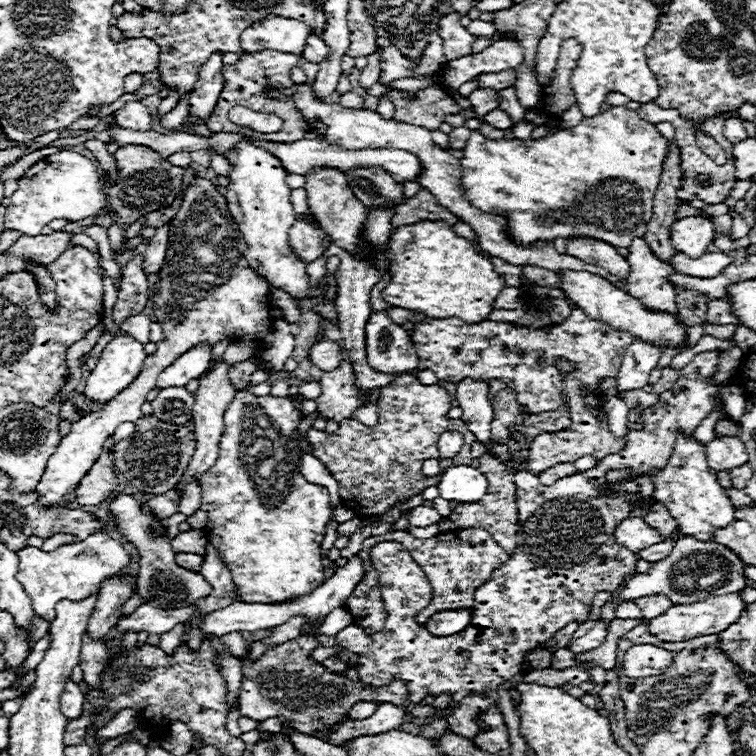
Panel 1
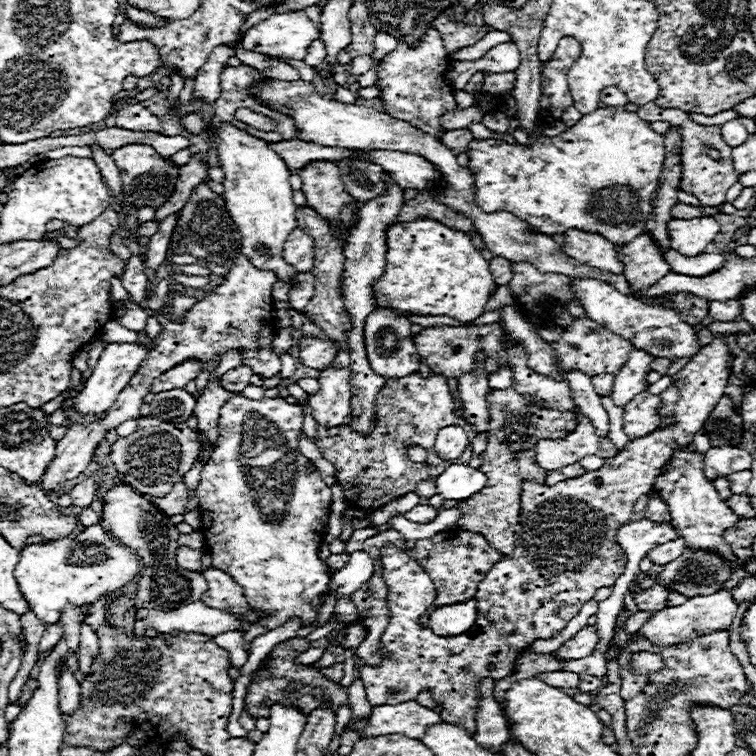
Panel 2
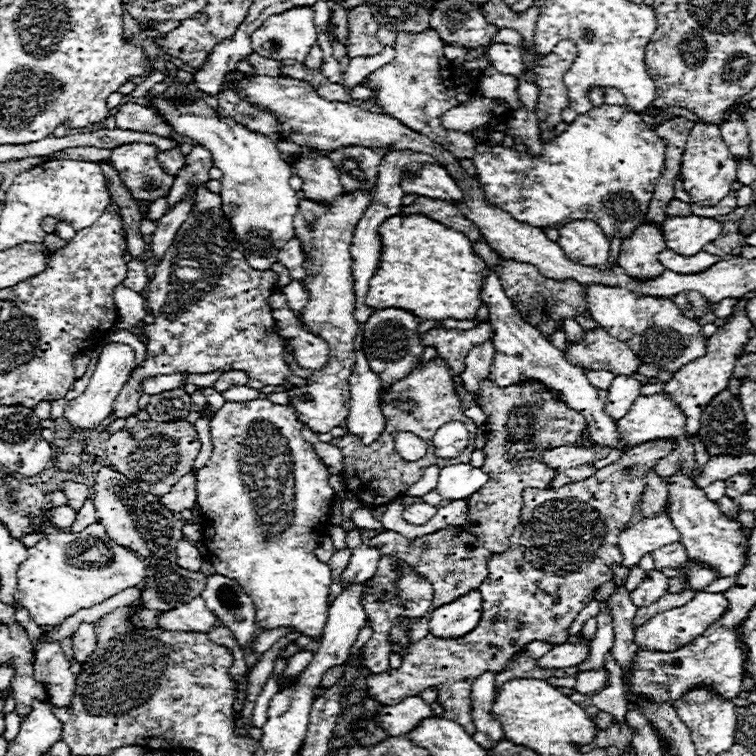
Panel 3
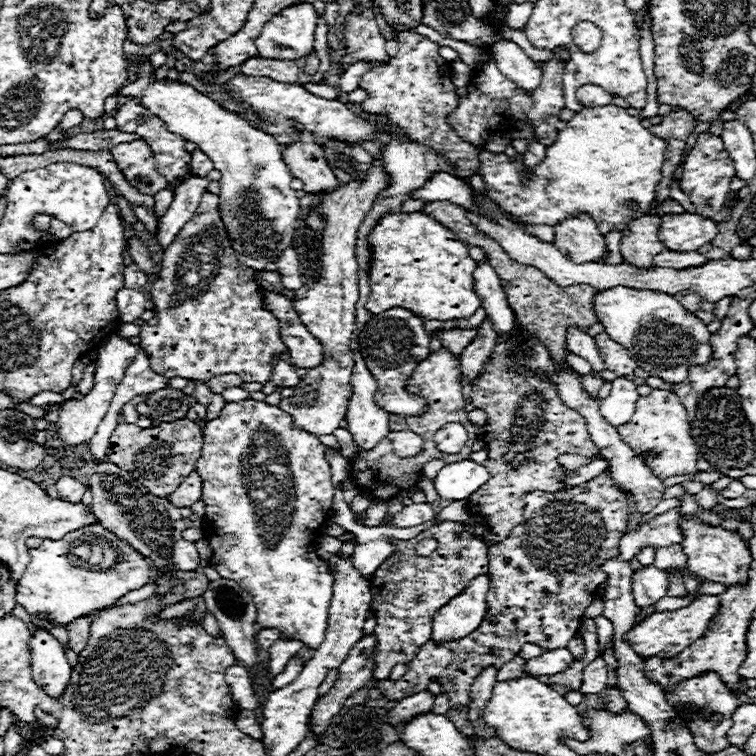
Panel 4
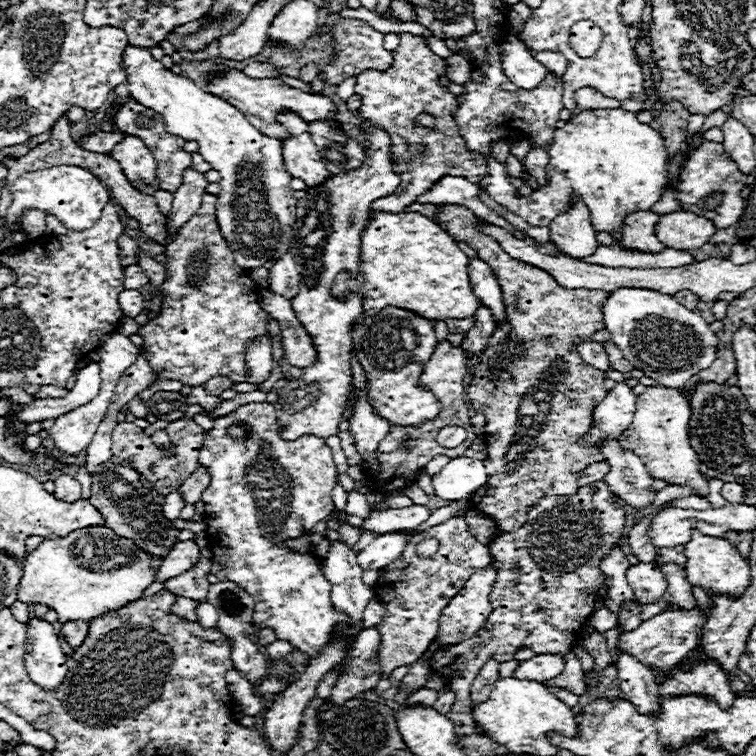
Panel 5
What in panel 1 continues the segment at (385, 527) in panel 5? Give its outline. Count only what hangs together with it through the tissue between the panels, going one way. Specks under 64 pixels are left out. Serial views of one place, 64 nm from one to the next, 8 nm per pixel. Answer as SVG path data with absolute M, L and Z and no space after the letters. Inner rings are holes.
M418 506L410 514L410 524L412 526L420 526L420 528L430 526L430 524L436 524L440 520L442 520L442 516L434 508L428 508L428 506Z

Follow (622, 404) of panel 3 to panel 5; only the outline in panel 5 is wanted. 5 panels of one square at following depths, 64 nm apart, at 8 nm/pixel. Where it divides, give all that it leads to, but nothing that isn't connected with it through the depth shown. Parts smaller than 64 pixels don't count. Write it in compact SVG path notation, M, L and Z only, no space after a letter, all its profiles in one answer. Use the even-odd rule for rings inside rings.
M626 380L618 382L606 398L594 408L594 420L596 426L592 426L586 434L586 442L594 444L600 438L606 436L620 436L626 426L630 426L634 410L636 410L636 394L632 392L632 386L626 384Z

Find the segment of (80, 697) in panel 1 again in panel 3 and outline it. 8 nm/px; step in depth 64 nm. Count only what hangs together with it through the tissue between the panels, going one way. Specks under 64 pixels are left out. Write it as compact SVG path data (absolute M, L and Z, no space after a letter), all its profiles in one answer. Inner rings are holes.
M40 640L36 660L34 660L34 678L50 686L52 702L60 708L68 708L74 698L76 678L70 672L68 658L64 656L58 642Z

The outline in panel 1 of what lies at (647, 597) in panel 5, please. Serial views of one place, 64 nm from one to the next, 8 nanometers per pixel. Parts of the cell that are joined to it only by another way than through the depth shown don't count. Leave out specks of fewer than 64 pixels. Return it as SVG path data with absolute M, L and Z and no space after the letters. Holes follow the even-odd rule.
M650 596L650 598L640 598L636 602L636 606L642 610L644 618L652 620L658 614L664 614L672 604L670 604L670 600L666 596Z

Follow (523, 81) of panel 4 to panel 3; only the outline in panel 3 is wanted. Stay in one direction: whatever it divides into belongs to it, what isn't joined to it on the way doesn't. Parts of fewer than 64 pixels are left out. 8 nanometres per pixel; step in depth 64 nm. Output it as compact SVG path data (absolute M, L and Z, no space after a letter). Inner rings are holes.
M492 44L488 48L488 62L502 74L522 74L522 52L512 44Z

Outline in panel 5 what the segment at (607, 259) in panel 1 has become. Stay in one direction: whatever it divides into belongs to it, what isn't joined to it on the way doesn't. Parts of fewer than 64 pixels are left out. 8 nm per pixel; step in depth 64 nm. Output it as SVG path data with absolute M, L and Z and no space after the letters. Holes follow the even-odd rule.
M576 202L572 210L560 214L548 226L550 240L554 240L556 248L572 258L586 258L600 246L590 222L590 210L582 202Z

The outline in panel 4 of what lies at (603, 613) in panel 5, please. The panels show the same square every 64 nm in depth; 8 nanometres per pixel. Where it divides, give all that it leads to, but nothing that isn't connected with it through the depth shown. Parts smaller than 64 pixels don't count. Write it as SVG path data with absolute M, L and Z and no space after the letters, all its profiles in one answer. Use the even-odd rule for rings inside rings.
M604 616L595 618L594 621L598 624L598 652L604 652L612 642L612 622Z

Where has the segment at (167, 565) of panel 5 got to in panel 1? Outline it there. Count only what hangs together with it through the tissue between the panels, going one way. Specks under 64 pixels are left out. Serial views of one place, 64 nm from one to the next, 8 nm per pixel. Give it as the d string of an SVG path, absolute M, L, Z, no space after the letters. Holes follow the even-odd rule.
M176 554L176 564L190 570L190 572L200 572L202 556L198 556L198 554Z

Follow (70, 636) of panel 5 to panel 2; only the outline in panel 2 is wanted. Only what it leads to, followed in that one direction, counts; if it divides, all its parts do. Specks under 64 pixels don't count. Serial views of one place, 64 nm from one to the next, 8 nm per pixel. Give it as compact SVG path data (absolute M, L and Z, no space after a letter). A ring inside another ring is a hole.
M82 624L82 630L80 630L80 648L78 648L76 658L78 658L78 664L80 664L80 672L84 676L90 674L92 662L98 656L98 652L100 652L98 636L94 634L94 630L90 630L90 626Z

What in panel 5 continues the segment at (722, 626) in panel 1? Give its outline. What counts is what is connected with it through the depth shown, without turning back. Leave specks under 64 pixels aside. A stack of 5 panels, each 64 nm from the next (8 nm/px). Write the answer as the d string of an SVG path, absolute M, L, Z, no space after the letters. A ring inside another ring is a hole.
M714 604L708 606L708 610L700 610L698 606L692 610L676 610L676 612L662 612L656 614L654 618L644 620L636 630L624 632L618 636L618 648L620 650L630 650L634 658L638 658L646 666L660 666L662 670L668 670L676 664L676 660L682 660L700 640L704 624L714 610Z

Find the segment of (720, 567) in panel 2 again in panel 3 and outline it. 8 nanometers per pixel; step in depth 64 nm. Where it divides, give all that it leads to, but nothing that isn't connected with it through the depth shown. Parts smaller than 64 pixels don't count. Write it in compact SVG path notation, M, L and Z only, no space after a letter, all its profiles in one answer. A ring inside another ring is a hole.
M686 560L682 566L678 566L680 572L686 574L688 582L686 582L686 588L688 590L704 590L706 586L710 586L714 580L718 580L720 576L712 570L712 568L706 568L702 566L700 562L694 562L694 560Z

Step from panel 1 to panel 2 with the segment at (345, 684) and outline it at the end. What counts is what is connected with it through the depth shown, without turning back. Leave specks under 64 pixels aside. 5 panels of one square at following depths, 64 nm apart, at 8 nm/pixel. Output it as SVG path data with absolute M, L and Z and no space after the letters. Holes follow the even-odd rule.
M292 638L286 642L280 642L272 652L272 660L270 666L266 670L256 670L256 678L252 680L252 684L248 686L246 698L244 698L244 708L250 712L252 718L268 718L270 716L270 708L274 704L282 704L282 706L290 706L300 710L302 714L310 714L312 710L320 708L320 706L328 706L330 710L338 712L340 706L350 706L348 702L348 688L342 686L340 682L332 682L328 678L322 676L320 670L316 670L314 666L296 666L296 658L306 652L310 648L310 642L306 638Z

